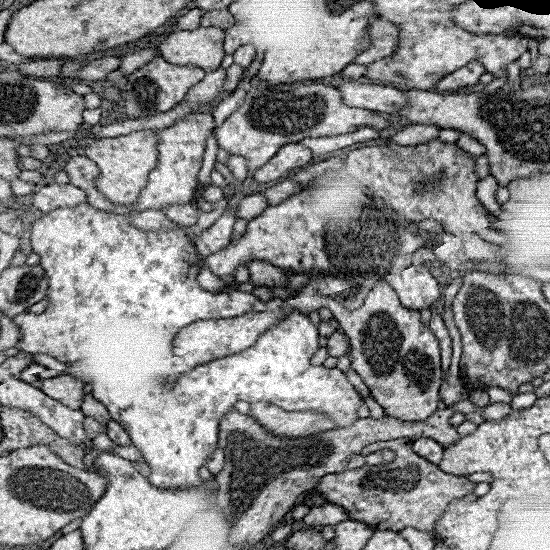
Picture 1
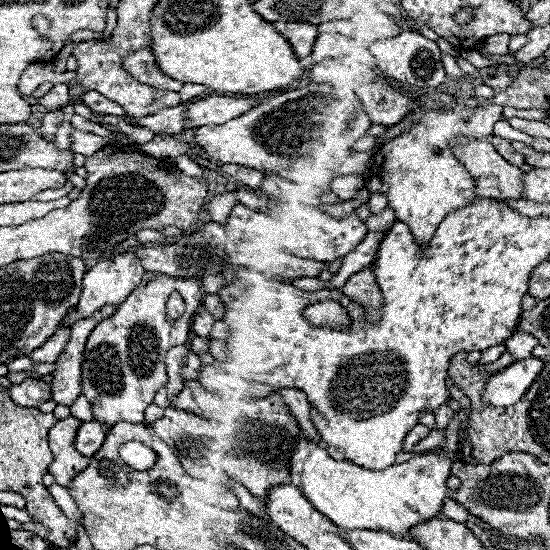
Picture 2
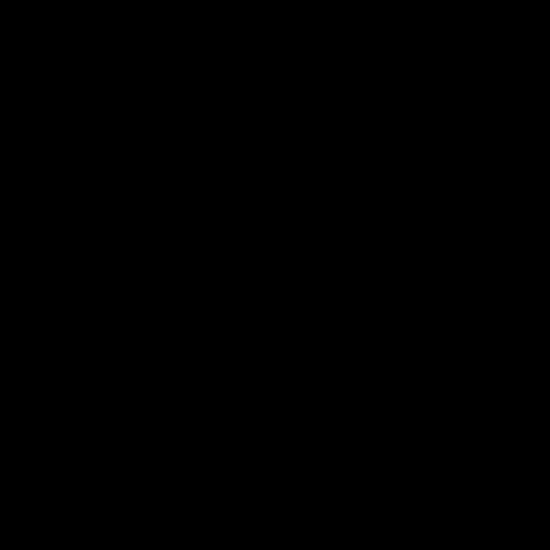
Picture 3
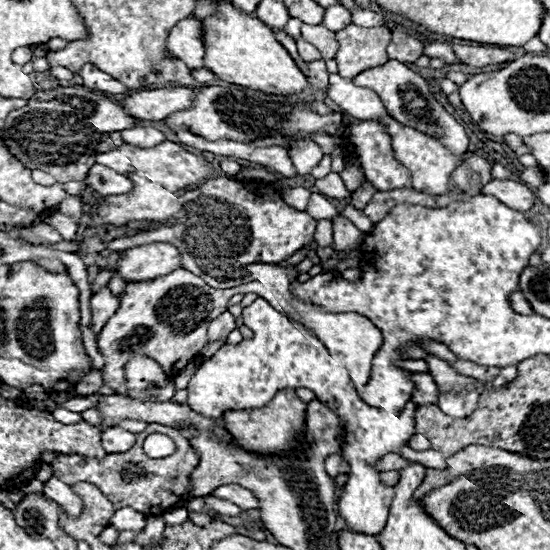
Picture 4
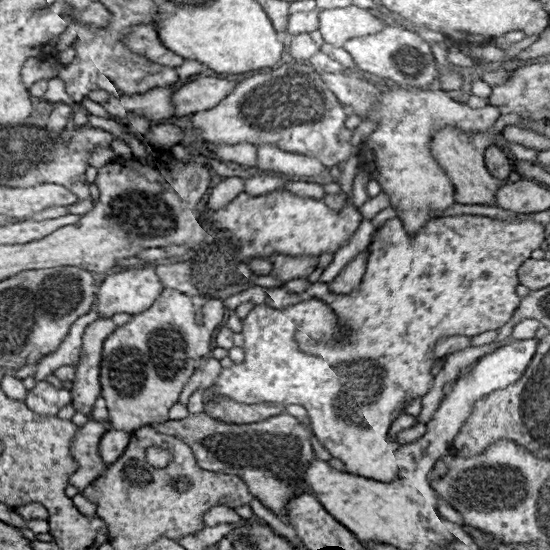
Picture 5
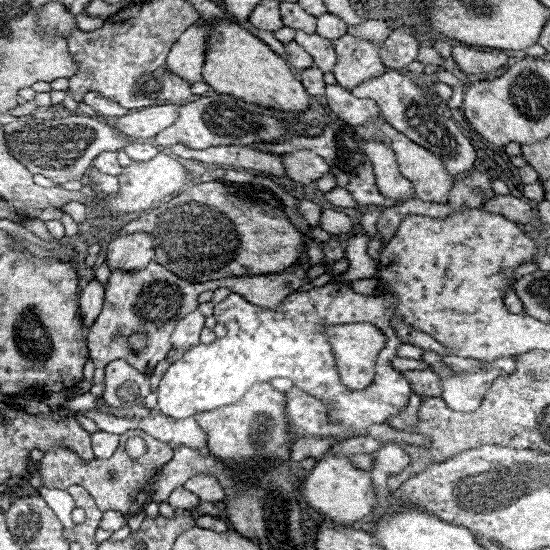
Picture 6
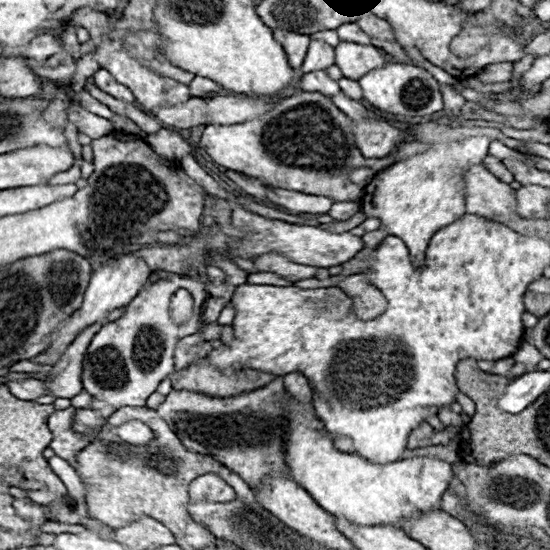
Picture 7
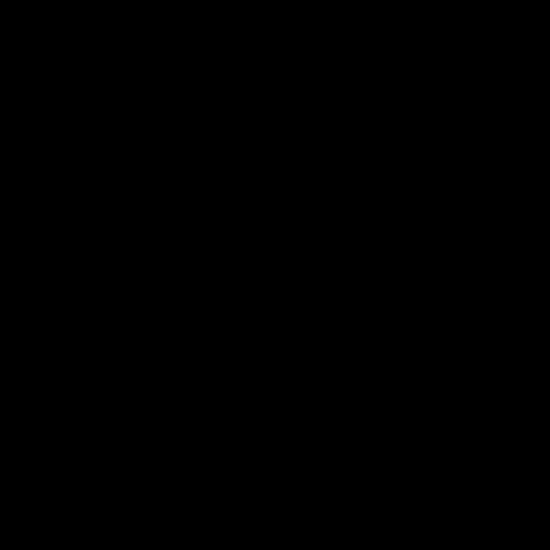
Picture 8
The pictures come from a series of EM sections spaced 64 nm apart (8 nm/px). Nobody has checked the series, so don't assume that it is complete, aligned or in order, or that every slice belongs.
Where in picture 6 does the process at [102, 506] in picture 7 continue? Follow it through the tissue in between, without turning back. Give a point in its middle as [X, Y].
[127, 485]

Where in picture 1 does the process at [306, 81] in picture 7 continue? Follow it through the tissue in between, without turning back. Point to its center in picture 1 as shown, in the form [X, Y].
[244, 56]

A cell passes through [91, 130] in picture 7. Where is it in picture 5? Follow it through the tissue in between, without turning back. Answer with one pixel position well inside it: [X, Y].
[100, 157]

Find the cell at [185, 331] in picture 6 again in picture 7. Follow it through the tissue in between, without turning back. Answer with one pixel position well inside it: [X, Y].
[214, 306]

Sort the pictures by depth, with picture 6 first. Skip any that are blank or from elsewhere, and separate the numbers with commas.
6, 4, 1, 5, 2, 7

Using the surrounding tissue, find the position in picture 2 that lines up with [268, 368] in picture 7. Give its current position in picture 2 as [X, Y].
[263, 378]

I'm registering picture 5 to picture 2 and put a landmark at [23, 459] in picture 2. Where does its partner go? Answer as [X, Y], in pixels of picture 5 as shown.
[43, 470]

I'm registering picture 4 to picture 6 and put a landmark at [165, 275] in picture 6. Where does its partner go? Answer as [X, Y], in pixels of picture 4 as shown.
[195, 280]

